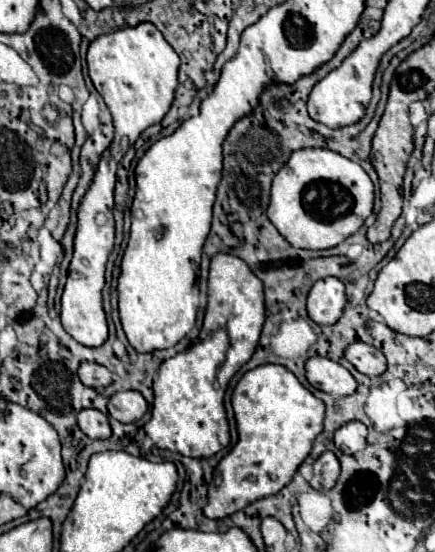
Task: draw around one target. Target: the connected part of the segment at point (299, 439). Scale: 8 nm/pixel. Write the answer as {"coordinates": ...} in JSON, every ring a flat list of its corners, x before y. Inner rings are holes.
{"coordinates":[[260,365,258,369,244,373,232,393,232,407,238,423,238,443,214,469,214,479,208,487,208,505,204,507,204,515,210,519,224,519,244,509,252,501,274,495,282,487,286,487,292,481,300,463,312,451,316,435,322,433,326,409,326,405,316,399,284,365]]}

